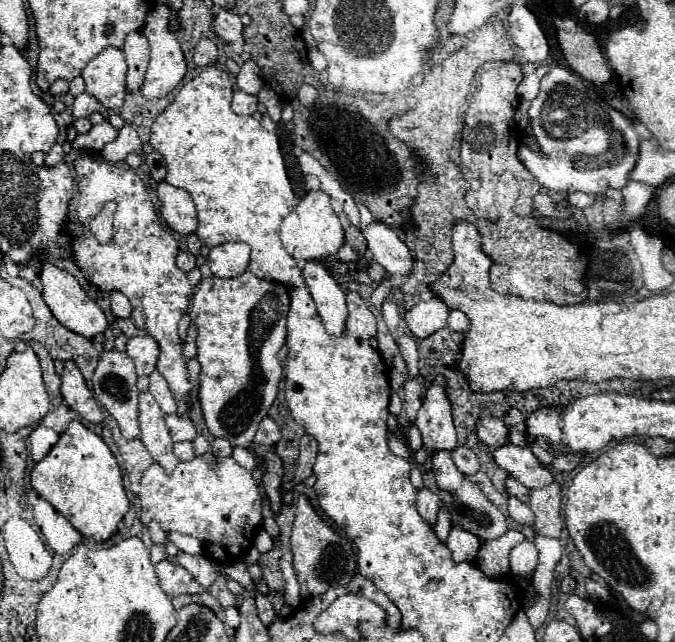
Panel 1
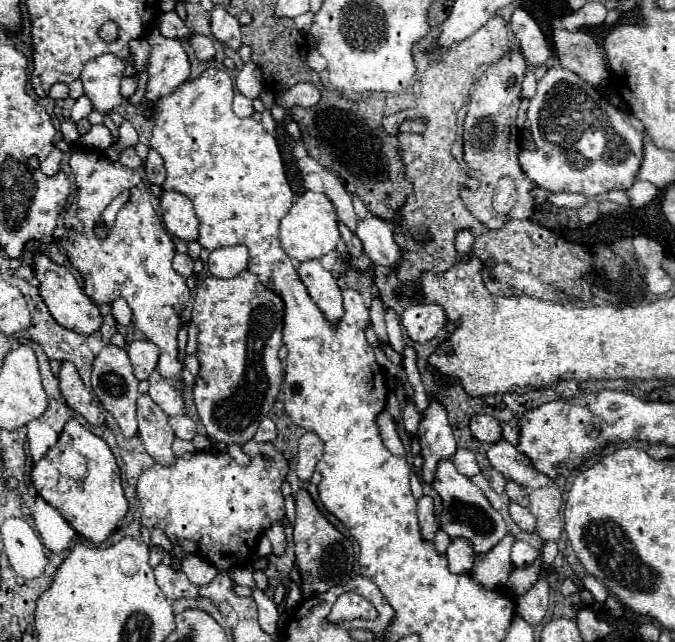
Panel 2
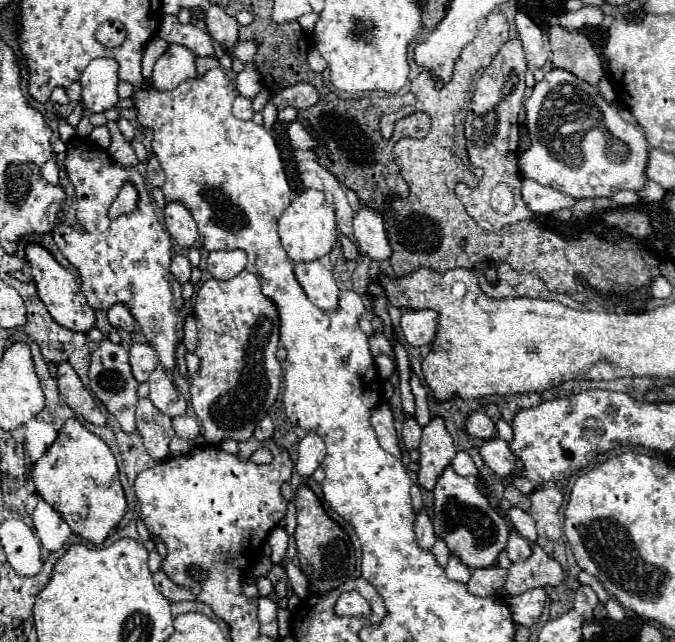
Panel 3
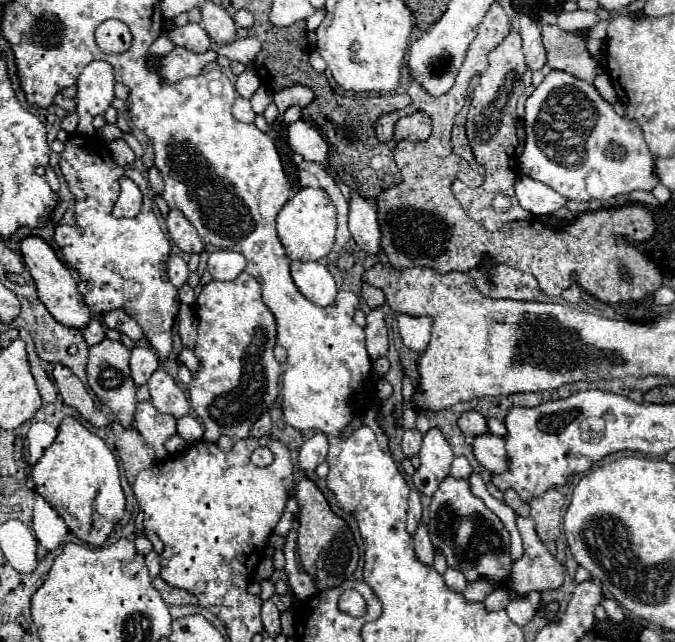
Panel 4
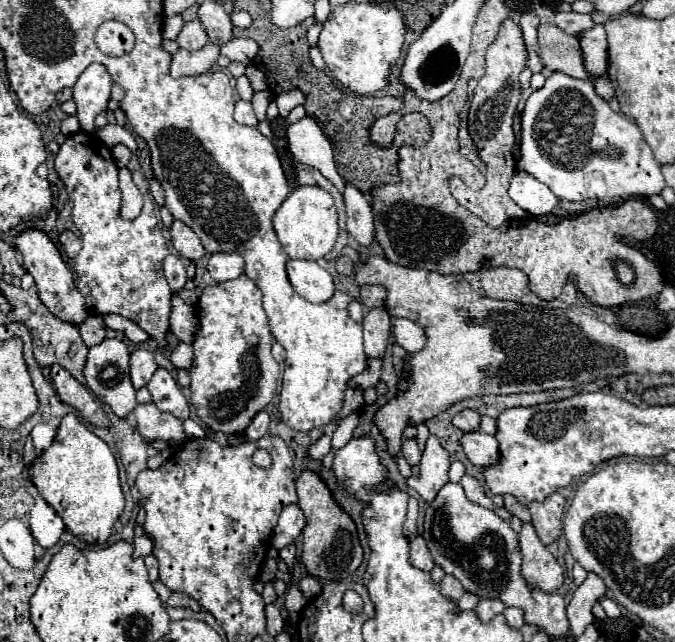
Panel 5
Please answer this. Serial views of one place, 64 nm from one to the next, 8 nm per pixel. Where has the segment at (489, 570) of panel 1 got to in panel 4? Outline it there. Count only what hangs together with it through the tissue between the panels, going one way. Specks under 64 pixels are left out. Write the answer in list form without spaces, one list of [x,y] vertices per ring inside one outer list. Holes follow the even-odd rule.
[[[484,576],[472,584],[466,586],[464,590],[464,596],[466,600],[472,600],[472,602],[482,602],[494,588],[498,588],[498,584],[492,584],[490,580],[484,580]]]

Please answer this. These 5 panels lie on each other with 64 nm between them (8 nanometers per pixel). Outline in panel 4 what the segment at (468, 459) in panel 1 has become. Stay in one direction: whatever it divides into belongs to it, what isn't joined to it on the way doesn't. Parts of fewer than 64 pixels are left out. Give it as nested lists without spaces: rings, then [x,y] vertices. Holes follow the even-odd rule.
[[[456,456],[452,462],[452,468],[450,468],[450,474],[454,478],[468,478],[472,474],[472,466],[464,456]]]

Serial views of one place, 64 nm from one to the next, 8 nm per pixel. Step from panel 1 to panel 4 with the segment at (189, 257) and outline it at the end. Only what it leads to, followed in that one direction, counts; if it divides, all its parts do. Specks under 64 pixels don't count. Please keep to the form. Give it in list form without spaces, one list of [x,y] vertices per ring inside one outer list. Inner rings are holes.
[[[170,256],[170,260],[168,260],[168,276],[170,276],[170,282],[174,286],[178,286],[178,288],[184,286],[188,276],[190,276],[186,260],[182,260],[180,256]]]

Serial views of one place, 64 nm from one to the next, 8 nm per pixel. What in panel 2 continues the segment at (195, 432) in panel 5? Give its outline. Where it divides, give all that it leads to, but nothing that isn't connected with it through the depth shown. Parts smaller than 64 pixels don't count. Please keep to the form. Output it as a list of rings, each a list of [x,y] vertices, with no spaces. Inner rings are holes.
[[[182,414],[182,420],[180,418],[174,418],[170,420],[174,424],[174,428],[182,428],[182,440],[192,440],[196,436],[196,422],[190,420],[186,414]]]

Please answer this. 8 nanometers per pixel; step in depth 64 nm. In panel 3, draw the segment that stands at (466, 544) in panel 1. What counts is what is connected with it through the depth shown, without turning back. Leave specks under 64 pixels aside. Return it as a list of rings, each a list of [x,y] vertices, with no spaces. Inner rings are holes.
[[[450,554],[450,560],[446,564],[446,574],[450,580],[458,580],[458,582],[468,582],[472,576],[472,570],[466,564],[460,564],[460,560],[456,560],[456,556]]]

